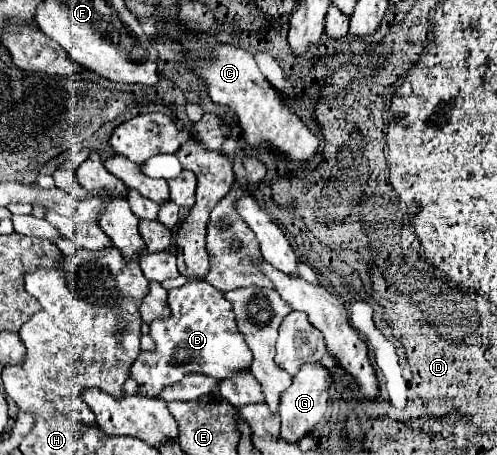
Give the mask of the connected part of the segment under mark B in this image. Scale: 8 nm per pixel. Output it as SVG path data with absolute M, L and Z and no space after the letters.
M189 281L181 289L171 289L169 291L169 307L173 315L169 319L155 319L151 323L151 337L157 343L157 349L153 353L141 353L139 359L131 367L131 379L139 383L139 393L145 397L157 397L165 387L177 383L183 375L189 373L201 373L207 377L213 377L217 381L229 379L241 371L249 371L249 365L253 361L249 347L245 345L245 339L241 337L237 323L235 323L235 313L233 305L225 299L225 295L213 285L205 281Z

